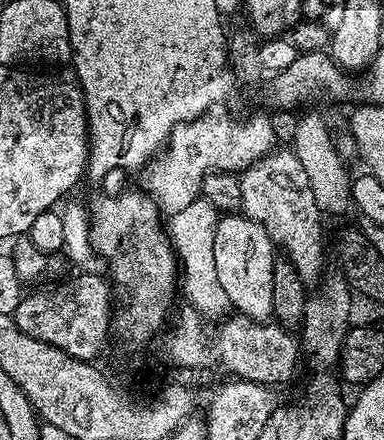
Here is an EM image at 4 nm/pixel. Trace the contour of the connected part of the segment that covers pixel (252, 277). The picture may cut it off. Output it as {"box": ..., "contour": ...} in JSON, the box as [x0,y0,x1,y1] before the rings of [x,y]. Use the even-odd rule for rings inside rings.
{"box":[213,214,276,322],"contour":[[[226,214],[215,228],[213,257],[221,288],[228,294],[231,309],[249,320],[266,322],[274,315],[272,306],[272,270],[276,249],[264,226],[250,220],[245,214]]]}

